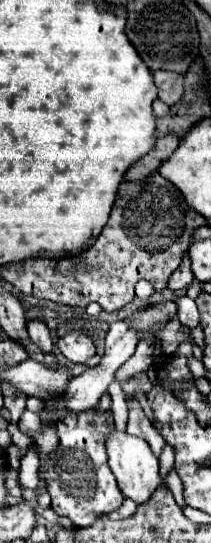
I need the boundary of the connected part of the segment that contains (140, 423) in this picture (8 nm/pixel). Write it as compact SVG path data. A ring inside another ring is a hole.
M126 395L126 401L128 401L128 409L130 409L130 419L128 419L128 429L126 431L130 435L142 437L152 447L154 455L160 457L162 447L164 447L164 439L158 435L158 431L154 431L150 419L144 415L140 403L132 395Z

